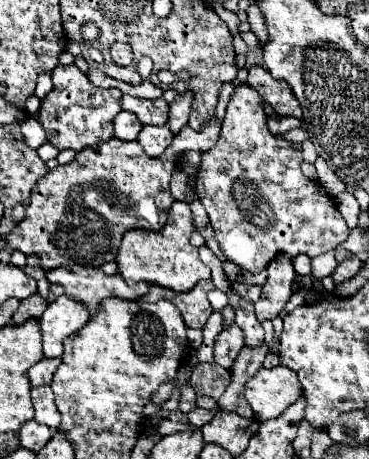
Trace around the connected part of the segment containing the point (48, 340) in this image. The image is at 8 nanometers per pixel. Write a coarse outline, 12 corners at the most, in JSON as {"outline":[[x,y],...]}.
{"outline":[[60,295],[40,319],[44,357],[88,321],[78,299]]}

